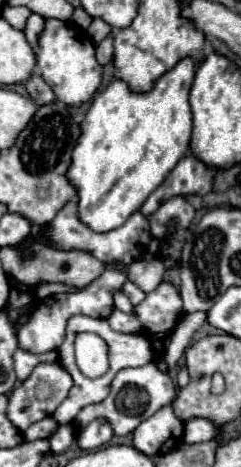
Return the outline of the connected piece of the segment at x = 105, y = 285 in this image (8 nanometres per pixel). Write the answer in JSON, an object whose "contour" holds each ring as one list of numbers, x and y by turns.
{"contour":[[107,269,101,277,97,277,89,287,85,287,79,293,63,293,63,295,51,295,39,303,39,307,31,313,31,319,27,325,19,329,19,347,33,351,33,353,43,353,51,349,59,349,65,337,67,329,67,319,73,315,87,315,87,317,109,317,113,311,113,299,111,291,119,291,121,285,127,281,125,273]]}

